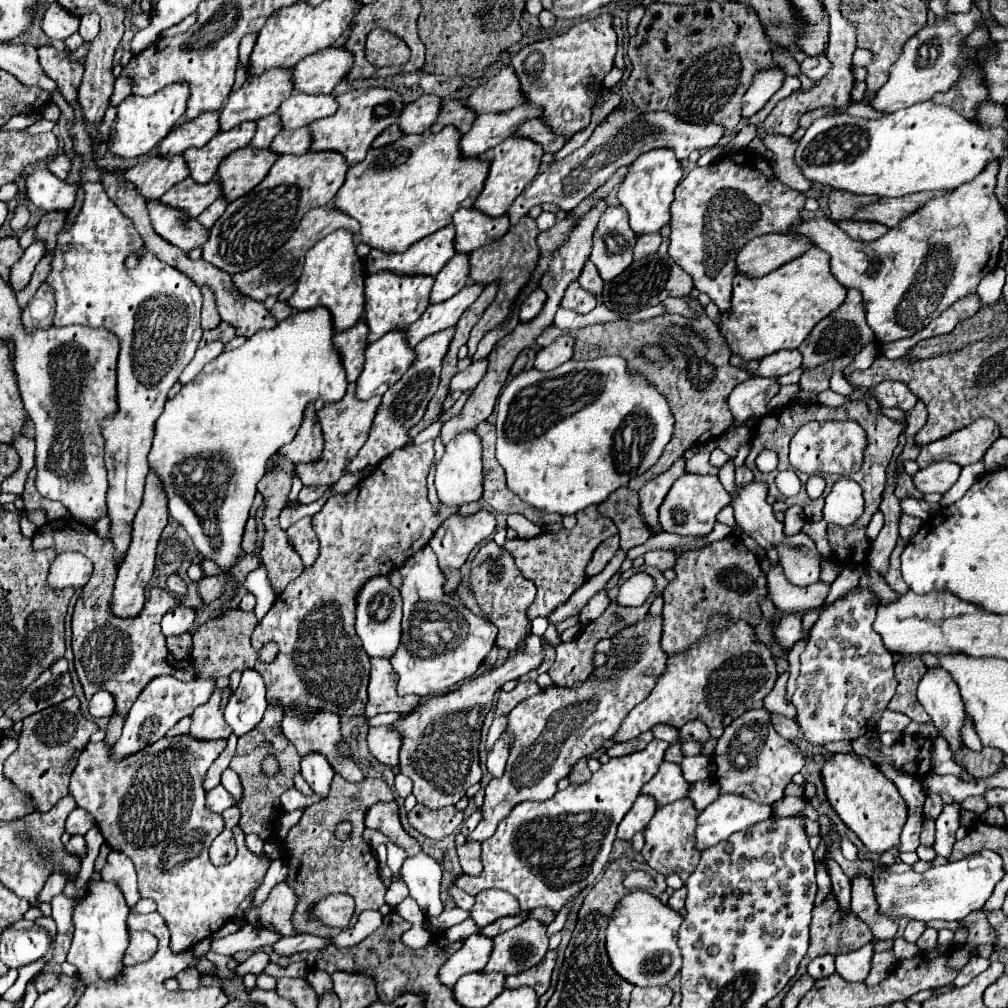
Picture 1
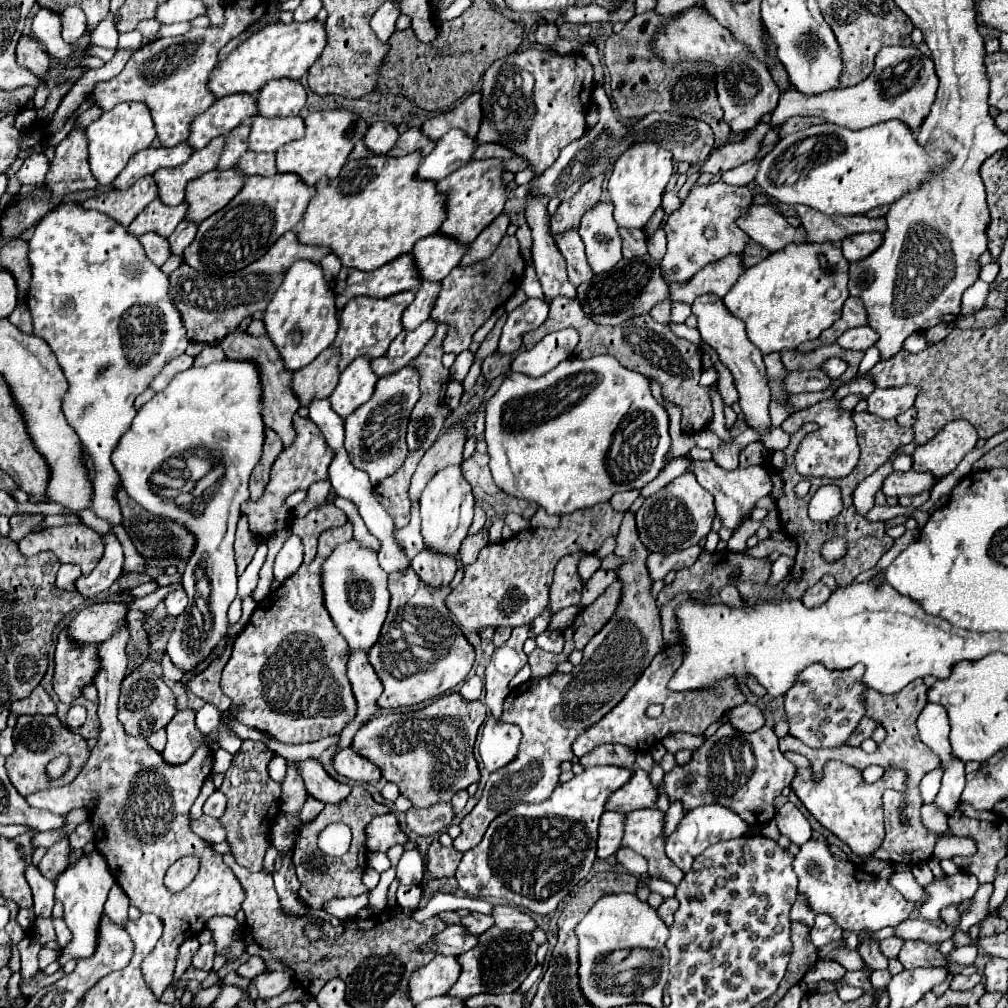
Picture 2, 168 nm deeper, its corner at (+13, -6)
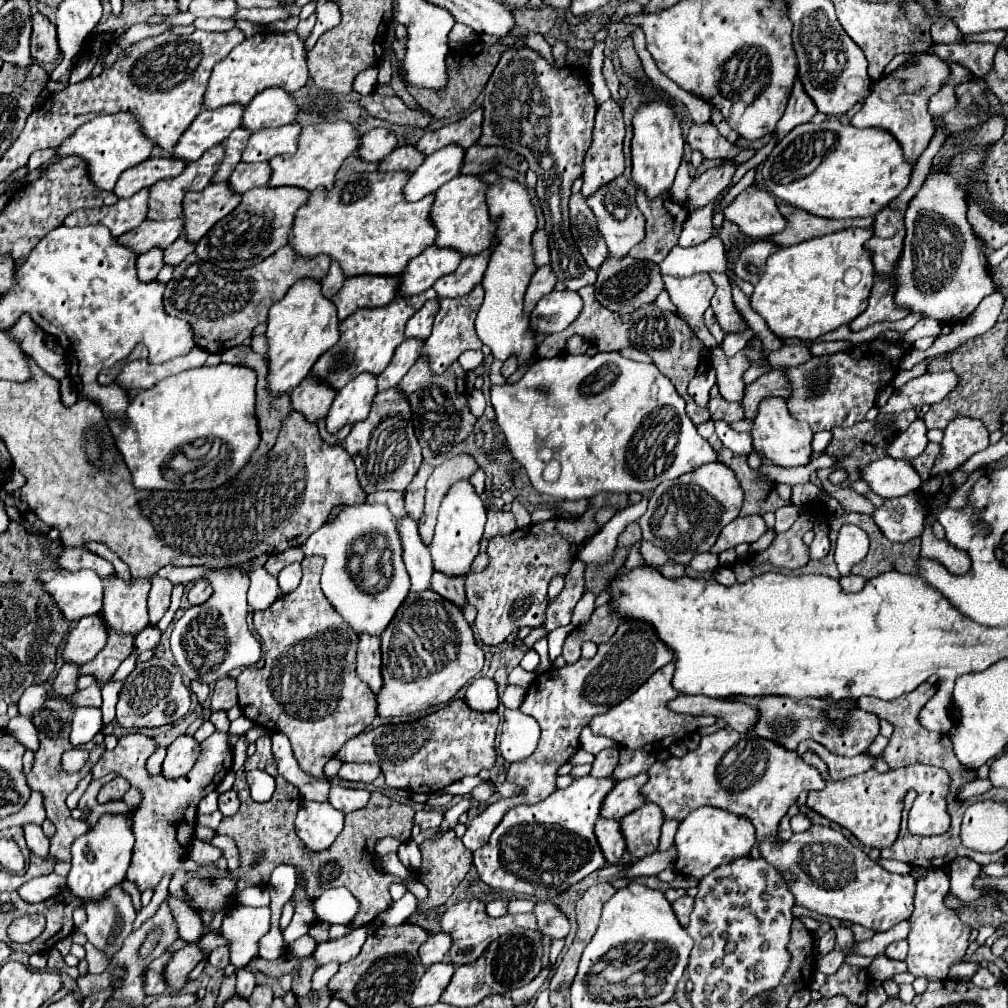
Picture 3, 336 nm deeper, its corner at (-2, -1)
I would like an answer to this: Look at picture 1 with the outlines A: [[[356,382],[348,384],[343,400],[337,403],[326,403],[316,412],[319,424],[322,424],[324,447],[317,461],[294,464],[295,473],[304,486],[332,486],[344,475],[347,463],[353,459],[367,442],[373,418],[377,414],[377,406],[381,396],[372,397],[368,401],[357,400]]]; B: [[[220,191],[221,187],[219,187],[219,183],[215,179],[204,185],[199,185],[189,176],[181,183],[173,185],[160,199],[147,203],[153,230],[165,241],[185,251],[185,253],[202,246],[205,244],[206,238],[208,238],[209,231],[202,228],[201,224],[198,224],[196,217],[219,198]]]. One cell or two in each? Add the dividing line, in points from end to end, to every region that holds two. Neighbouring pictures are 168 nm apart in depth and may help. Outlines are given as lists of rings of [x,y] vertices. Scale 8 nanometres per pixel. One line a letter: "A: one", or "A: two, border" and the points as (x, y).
A: one
B: two, border (158, 199), (166, 207), (178, 208), (186, 216), (195, 218)

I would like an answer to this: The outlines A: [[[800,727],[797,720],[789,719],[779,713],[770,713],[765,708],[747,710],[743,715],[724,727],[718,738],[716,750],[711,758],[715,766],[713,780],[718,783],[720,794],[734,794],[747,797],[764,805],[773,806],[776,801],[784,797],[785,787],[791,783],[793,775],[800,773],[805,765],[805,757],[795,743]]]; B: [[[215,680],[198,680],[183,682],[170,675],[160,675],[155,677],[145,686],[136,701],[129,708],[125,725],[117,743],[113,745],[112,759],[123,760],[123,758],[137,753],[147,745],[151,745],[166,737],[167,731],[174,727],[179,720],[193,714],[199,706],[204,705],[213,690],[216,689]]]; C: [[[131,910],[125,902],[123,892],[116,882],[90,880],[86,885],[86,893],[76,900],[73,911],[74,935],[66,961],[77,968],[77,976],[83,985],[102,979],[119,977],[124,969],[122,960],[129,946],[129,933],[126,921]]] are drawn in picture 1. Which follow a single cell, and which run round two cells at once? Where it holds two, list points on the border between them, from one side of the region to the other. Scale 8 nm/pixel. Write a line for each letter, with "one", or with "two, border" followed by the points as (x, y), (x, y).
A: two, border (770, 713), (769, 722), (772, 726), (783, 737), (794, 741)
B: one
C: one

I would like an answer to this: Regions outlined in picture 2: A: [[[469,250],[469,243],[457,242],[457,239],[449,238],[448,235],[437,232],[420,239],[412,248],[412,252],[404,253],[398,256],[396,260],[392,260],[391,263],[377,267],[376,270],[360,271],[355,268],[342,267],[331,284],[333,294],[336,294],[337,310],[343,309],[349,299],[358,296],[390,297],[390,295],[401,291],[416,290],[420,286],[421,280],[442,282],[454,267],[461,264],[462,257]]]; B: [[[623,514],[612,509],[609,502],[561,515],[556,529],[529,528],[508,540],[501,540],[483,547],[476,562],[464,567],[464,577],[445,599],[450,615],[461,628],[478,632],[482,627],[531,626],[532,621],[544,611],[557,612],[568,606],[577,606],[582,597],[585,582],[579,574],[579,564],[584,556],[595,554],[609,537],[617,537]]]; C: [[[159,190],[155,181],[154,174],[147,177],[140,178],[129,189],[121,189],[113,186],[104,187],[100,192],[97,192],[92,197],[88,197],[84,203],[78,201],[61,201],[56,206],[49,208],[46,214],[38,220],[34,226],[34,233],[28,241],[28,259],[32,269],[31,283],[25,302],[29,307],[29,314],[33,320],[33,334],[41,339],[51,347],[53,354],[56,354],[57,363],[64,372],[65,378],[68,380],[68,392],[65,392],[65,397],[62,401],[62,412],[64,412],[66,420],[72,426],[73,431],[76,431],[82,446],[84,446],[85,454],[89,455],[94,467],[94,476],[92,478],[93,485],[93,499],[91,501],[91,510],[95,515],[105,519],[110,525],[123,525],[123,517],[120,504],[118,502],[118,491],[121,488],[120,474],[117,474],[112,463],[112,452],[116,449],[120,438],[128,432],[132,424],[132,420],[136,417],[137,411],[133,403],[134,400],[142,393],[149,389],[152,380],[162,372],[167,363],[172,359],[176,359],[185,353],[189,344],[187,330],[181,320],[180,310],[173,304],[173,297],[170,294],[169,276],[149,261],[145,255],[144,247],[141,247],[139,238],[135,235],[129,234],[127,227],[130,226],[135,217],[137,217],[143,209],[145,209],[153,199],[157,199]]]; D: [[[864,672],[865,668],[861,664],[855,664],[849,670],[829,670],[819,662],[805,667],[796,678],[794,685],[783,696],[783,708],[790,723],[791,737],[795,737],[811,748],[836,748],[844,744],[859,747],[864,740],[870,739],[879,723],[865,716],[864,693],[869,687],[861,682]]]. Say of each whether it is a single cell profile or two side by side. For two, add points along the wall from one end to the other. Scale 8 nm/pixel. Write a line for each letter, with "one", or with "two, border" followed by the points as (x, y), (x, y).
A: two, border (412, 252), (412, 263), (416, 268), (417, 275), (421, 279)
B: two, border (588, 553), (578, 550), (566, 554), (554, 565), (548, 590), (549, 610)
C: two, border (82, 203), (86, 209), (97, 209), (126, 227)
D: two, border (864, 715), (845, 741), (846, 743)

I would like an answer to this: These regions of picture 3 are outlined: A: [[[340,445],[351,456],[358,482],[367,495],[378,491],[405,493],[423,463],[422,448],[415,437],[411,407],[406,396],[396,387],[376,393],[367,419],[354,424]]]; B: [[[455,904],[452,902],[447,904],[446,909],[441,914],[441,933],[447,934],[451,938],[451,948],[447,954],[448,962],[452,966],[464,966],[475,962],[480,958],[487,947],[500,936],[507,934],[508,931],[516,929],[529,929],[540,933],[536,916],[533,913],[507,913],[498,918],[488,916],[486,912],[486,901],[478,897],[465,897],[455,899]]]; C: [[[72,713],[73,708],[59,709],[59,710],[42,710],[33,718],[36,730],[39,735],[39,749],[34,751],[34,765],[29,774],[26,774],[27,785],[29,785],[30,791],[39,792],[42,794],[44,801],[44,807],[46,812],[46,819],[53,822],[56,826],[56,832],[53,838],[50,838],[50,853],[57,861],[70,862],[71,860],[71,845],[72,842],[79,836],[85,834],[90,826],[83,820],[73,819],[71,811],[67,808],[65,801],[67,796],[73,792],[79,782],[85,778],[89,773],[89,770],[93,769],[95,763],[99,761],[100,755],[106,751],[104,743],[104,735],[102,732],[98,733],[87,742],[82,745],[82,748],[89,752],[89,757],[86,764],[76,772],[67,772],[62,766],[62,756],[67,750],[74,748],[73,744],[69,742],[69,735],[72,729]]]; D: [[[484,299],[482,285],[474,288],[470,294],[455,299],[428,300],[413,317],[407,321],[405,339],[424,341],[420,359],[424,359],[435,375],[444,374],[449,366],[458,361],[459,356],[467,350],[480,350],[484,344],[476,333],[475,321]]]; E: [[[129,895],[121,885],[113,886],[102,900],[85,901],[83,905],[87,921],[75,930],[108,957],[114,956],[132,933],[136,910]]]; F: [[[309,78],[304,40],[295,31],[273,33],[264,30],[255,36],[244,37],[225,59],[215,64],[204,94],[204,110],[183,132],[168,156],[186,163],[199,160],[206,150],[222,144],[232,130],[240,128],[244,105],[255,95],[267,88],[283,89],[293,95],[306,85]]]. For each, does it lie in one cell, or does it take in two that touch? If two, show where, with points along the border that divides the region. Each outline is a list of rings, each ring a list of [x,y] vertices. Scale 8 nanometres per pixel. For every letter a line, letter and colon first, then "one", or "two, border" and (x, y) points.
A: one
B: one
C: one
D: two, border (438, 299), (438, 309), (433, 319), (431, 332), (423, 340)
E: one
F: two, border (243, 105), (241, 103), (230, 103), (214, 109), (204, 109)

